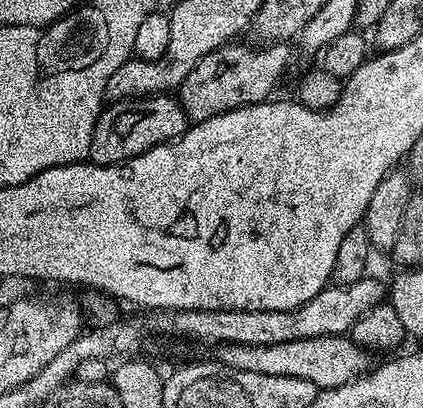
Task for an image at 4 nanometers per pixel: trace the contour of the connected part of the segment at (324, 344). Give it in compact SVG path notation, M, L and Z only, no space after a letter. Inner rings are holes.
M320 335L316 339L292 339L292 343L272 343L264 347L245 345L244 343L228 343L217 346L217 364L227 365L229 369L240 371L256 371L256 375L284 375L292 379L308 379L319 391L340 387L352 379L361 377L363 373L371 368L371 354L363 346L357 345L349 335Z

